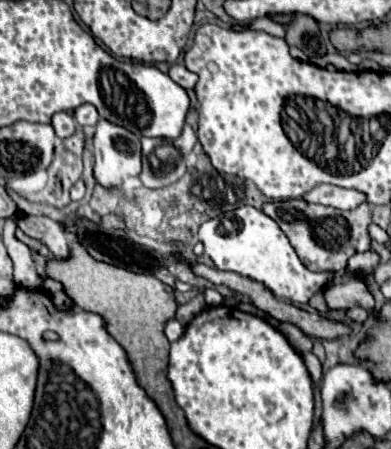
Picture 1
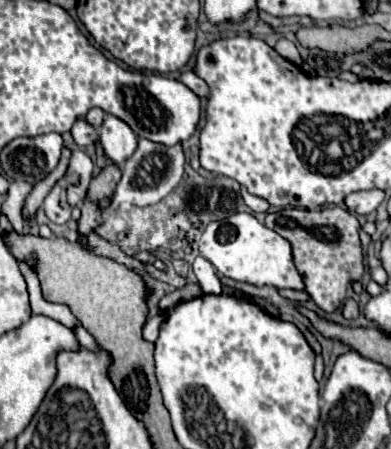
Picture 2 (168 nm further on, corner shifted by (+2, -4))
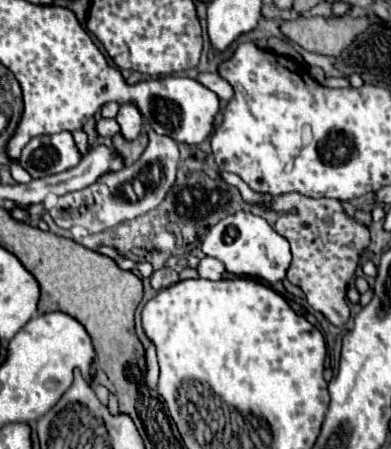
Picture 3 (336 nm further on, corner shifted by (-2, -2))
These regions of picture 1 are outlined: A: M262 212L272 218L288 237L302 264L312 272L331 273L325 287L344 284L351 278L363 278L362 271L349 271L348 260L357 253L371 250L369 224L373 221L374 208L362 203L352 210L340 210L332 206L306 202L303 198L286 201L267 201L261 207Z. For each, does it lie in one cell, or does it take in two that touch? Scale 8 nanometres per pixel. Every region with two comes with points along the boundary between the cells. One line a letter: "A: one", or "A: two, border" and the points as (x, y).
A: one

